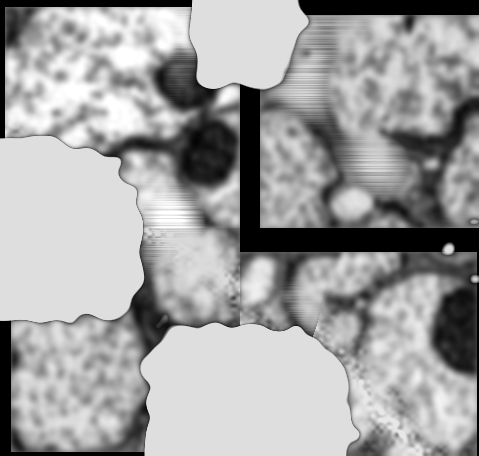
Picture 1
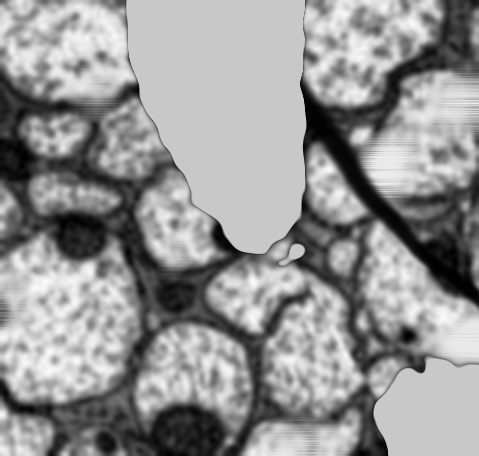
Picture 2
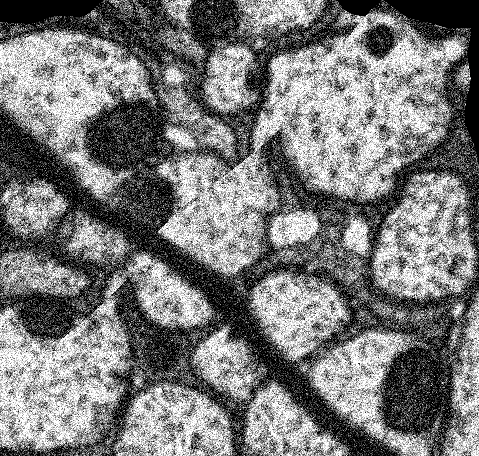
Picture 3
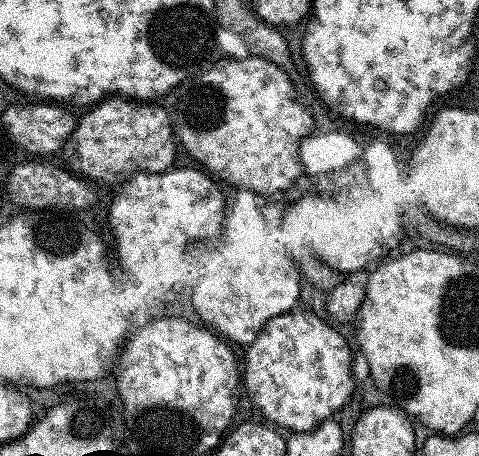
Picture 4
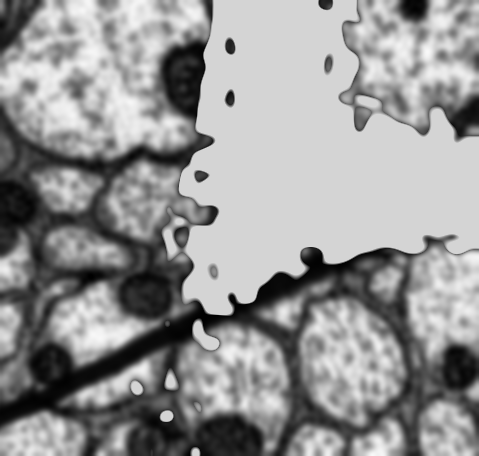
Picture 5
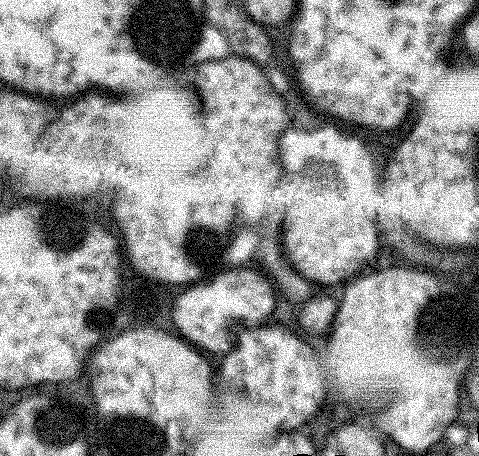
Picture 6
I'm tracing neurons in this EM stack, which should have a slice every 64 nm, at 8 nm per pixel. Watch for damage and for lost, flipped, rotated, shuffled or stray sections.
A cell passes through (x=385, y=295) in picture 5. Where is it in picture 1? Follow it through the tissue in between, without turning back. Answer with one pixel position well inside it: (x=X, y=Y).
(x=343, y=329)

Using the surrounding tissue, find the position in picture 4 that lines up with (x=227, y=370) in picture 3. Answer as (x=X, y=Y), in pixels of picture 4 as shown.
(x=230, y=311)

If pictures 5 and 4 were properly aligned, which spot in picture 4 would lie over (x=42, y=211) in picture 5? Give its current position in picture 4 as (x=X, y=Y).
(x=10, y=148)

